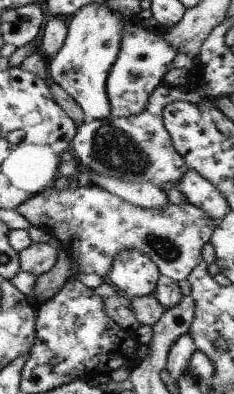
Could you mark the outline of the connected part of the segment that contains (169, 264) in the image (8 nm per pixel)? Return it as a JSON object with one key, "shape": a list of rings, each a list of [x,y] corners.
{"shape":[[[94,184],[78,187],[76,190],[56,190],[52,187],[31,197],[16,210],[26,216],[34,227],[42,228],[58,239],[61,248],[70,254],[71,261],[77,265],[78,273],[97,273],[105,280],[114,258],[124,250],[138,250],[148,254],[161,273],[175,282],[187,279],[192,270],[202,263],[202,247],[209,242],[216,224],[204,211],[190,202],[180,206],[169,203],[160,209],[143,208]]]}

